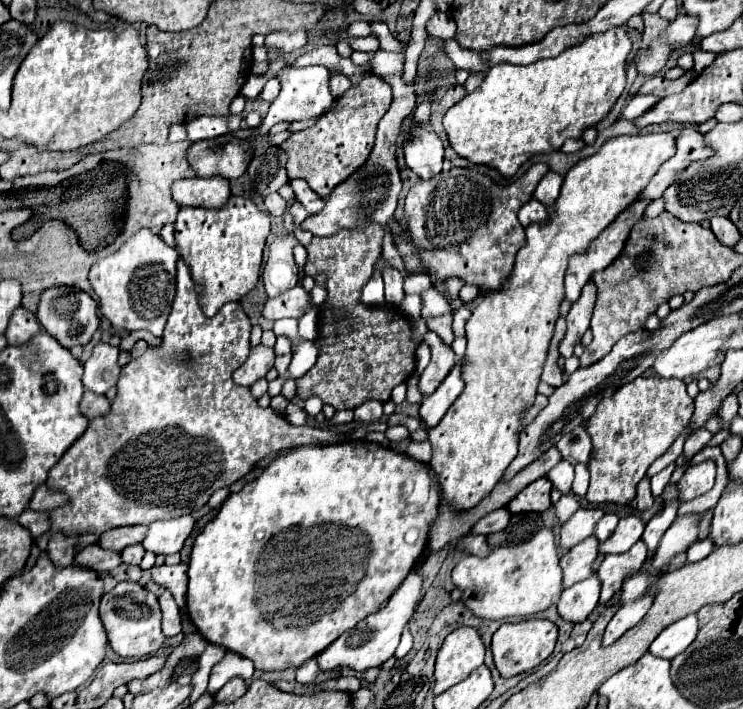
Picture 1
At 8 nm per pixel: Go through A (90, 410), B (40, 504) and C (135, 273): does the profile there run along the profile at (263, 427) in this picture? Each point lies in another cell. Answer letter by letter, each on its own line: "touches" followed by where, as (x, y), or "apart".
A: touches (102, 414)
B: touches (59, 493)
C: touches (174, 297)

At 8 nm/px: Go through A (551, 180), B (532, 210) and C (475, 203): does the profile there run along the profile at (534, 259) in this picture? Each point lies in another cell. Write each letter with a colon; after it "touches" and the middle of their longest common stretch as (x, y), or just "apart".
A: touches (560, 191)
B: touches (538, 222)
C: touches (514, 263)

